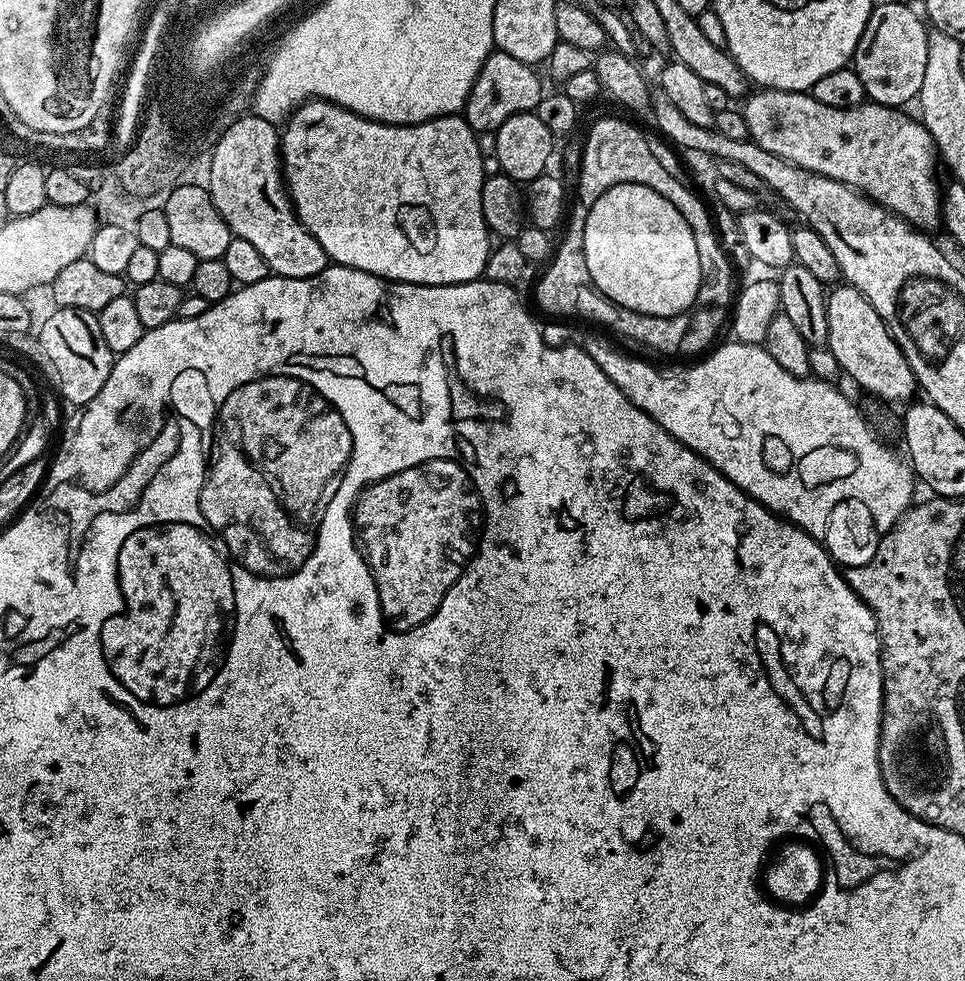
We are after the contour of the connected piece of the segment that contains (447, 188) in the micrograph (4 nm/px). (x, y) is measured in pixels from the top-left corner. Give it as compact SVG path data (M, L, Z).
M307 100L288 117L280 132L280 163L288 196L296 217L306 230L326 250L329 261L342 268L353 268L395 280L401 284L465 284L484 276L484 267L490 251L490 233L482 214L482 186L484 185L484 158L480 152L478 134L463 115L439 116L421 124L383 124L354 114L328 100Z

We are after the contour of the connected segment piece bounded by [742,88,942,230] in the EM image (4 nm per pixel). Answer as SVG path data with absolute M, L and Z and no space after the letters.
M773 88L753 91L743 104L749 137L762 146L762 150L770 150L770 154L778 154L778 158L786 158L806 170L855 188L877 204L883 204L889 212L908 221L917 230L941 227L942 184L936 181L936 172L932 169L932 163L938 160L936 143L915 115L907 116L907 111L871 102L853 108L822 106L822 102L808 92L783 92Z

